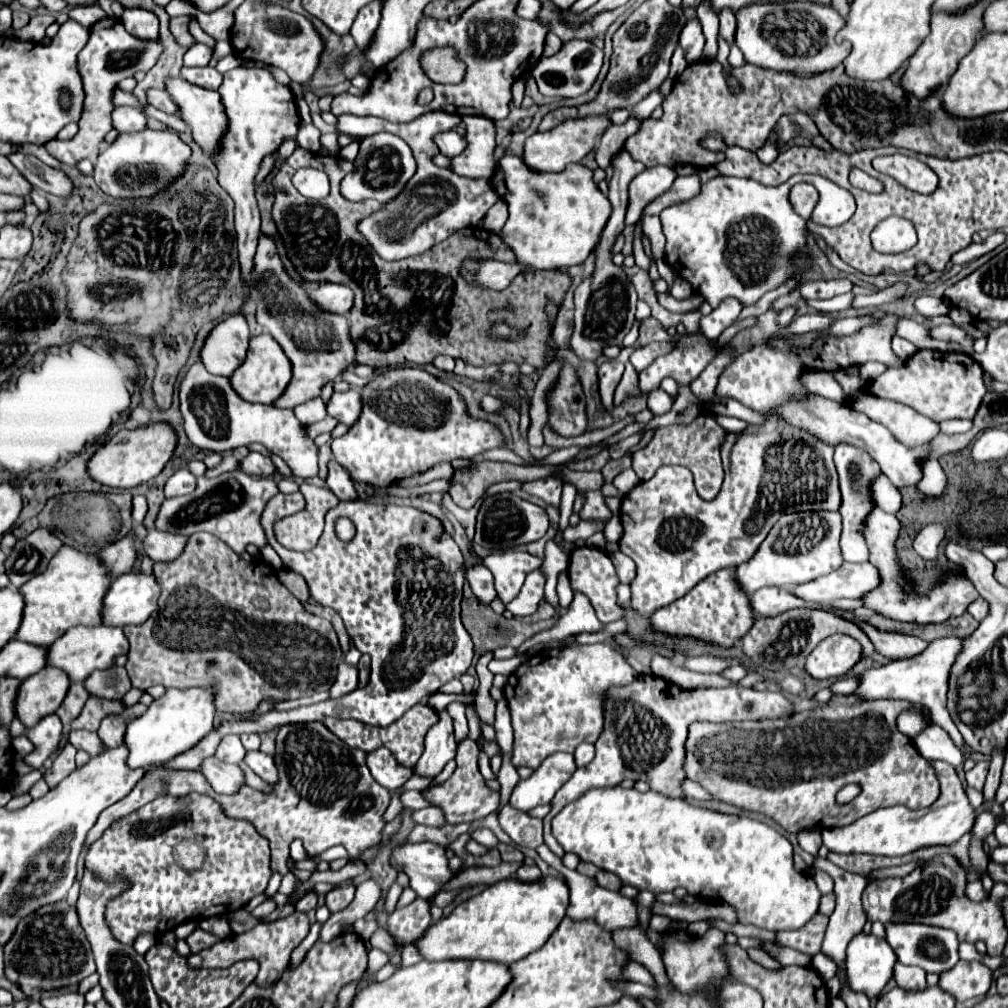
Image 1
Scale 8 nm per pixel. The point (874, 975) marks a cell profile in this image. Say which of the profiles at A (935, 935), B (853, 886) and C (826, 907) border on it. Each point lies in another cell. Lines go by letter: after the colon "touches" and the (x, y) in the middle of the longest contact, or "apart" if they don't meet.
A: touches (892, 949)
B: touches (847, 947)
C: apart

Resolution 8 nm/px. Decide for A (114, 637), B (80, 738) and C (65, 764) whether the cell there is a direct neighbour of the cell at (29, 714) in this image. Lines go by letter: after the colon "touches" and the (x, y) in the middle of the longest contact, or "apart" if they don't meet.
A: touches (63, 671)
B: apart
C: apart

